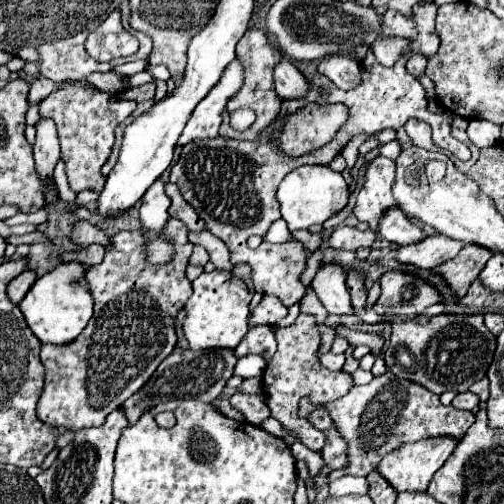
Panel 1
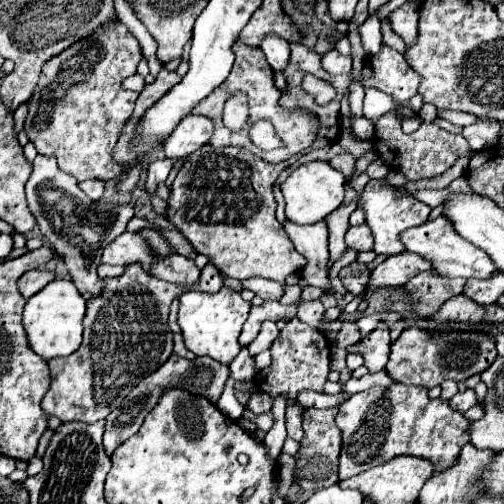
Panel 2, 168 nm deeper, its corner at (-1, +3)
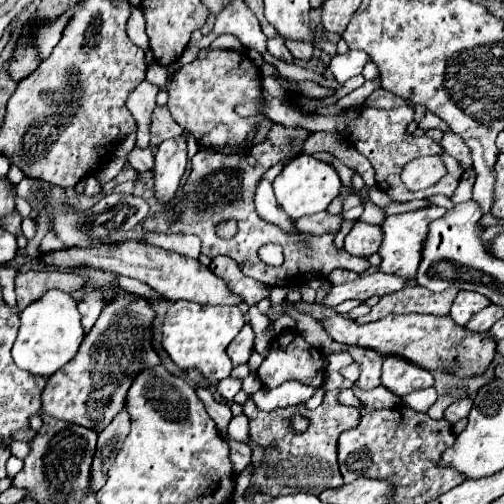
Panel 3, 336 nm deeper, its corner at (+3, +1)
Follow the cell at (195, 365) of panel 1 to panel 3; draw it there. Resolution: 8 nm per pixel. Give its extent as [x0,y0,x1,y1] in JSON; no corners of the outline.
[92,409,130,491]

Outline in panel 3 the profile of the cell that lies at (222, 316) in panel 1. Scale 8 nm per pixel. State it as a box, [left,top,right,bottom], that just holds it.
[162,301,244,381]

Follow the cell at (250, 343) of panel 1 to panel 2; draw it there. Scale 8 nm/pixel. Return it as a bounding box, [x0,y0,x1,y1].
[230,347,258,381]

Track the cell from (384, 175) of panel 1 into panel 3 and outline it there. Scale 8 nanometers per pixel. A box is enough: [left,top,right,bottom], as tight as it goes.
[378,207,446,279]

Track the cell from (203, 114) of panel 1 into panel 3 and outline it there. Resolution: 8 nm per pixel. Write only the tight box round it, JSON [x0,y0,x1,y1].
[154,135,186,203]

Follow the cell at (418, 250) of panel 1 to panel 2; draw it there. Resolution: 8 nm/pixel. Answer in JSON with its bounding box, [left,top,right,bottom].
[368,251,428,289]

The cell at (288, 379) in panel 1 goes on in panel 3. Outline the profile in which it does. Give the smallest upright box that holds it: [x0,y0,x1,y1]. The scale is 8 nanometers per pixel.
[258,331,324,389]

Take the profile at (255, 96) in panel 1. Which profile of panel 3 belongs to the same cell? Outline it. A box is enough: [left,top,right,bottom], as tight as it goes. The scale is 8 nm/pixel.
[168,49,270,151]

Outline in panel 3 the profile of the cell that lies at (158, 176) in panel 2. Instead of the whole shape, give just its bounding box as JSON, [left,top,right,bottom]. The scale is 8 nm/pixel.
[128,149,154,171]

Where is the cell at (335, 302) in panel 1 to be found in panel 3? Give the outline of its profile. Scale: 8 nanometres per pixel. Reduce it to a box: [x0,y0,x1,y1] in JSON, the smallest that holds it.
[256,179,298,235]

